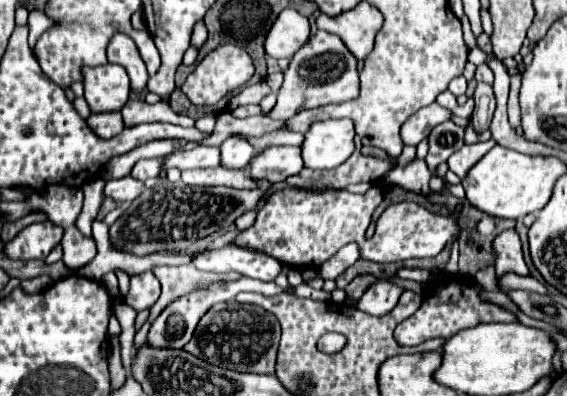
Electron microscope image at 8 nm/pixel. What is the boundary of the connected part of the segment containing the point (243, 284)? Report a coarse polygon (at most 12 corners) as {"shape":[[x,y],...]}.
{"shape":[[252,278],[172,300],[148,332],[150,346],[184,348],[198,320],[238,292],[280,294]]}

